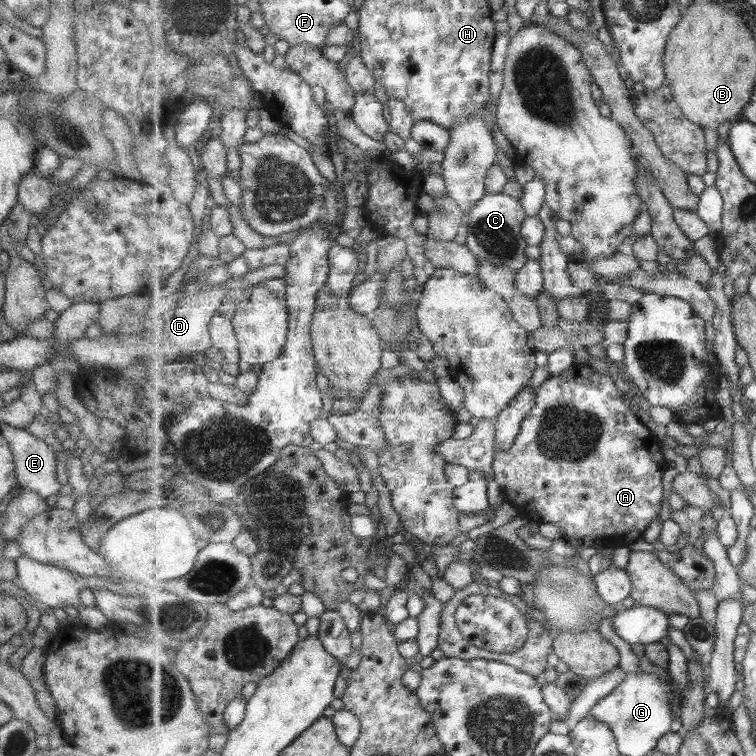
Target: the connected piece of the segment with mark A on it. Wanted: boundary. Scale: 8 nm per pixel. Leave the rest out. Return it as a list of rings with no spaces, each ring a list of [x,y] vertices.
[[[573,364],[567,371],[556,377],[547,378],[537,389],[534,407],[528,412],[522,422],[521,430],[516,434],[515,440],[508,449],[497,449],[493,461],[494,479],[501,486],[502,497],[516,509],[517,516],[528,519],[538,524],[553,522],[561,529],[561,535],[578,552],[580,548],[591,546],[597,550],[602,548],[617,548],[617,546],[630,546],[637,548],[643,545],[643,538],[647,528],[659,516],[665,500],[665,486],[663,474],[667,470],[668,462],[663,458],[663,449],[659,440],[639,418],[635,411],[625,400],[625,394],[615,386],[611,375],[601,375],[588,364]]]

